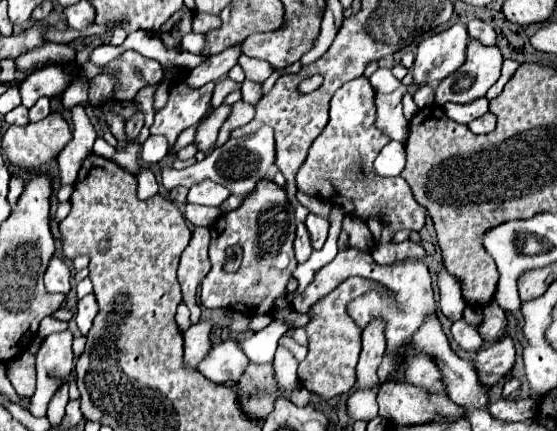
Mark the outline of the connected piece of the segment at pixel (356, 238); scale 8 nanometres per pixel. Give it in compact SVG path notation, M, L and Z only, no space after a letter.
M347 214L341 222L341 228L349 234L349 246L351 248L357 248L361 252L371 252L373 236L369 234L369 228L365 224L361 224L359 218L353 218Z

